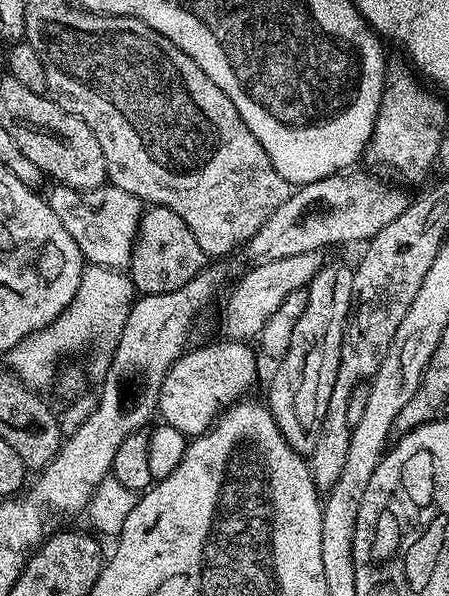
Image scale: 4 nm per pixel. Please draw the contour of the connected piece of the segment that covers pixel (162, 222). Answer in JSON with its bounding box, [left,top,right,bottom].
[130,205,205,294]

